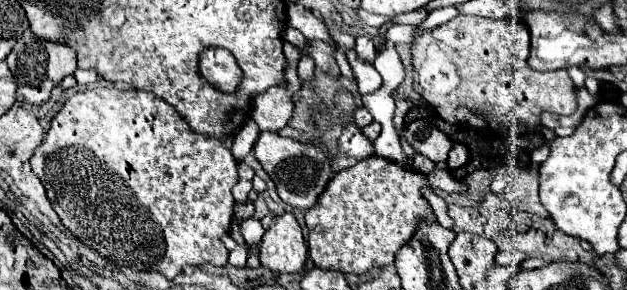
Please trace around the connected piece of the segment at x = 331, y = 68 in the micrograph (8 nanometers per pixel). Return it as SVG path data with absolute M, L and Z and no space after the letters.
M306 40L306 52L314 58L314 62L324 70L328 72L330 76L340 76L340 70L338 70L338 64L336 64L336 58L334 58L334 52L336 48L322 42L322 40Z

